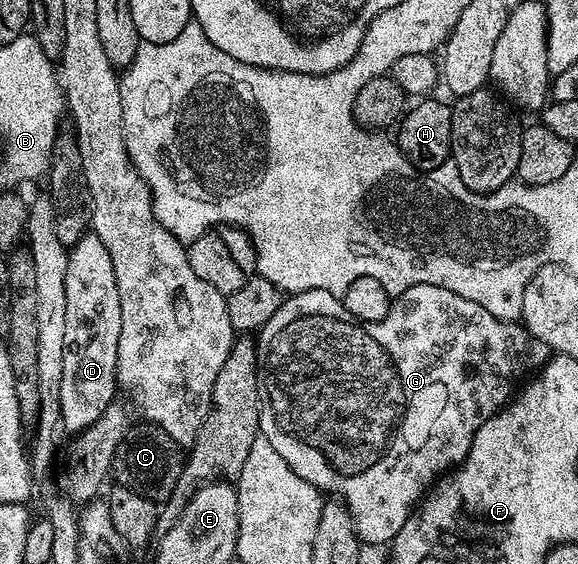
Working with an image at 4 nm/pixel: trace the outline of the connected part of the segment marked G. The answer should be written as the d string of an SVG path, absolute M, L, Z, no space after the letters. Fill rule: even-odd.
M431 283L412 285L407 287L407 291L396 294L387 315L383 315L383 319L378 321L354 321L351 311L347 311L344 300L339 299L335 293L328 293L322 289L294 293L282 300L279 311L275 311L275 315L271 315L268 323L256 334L255 344L257 400L261 407L260 436L265 437L267 443L275 447L275 451L279 451L282 459L287 459L287 467L291 467L291 471L295 471L299 479L307 479L307 483L321 490L322 494L332 495L349 508L357 537L366 546L388 546L393 542L395 535L399 535L403 523L407 523L407 519L434 482L450 469L460 465L461 460L469 454L469 448L473 446L475 439L475 431L479 431L479 427L483 427L487 419L491 419L498 411L504 409L518 392L522 382L543 368L551 356L547 343L530 335L524 324L495 319L495 315L491 315L491 311L486 311L484 307L479 307L479 303L471 303L471 299L463 299L463 295L447 291L447 287L431 287Z

